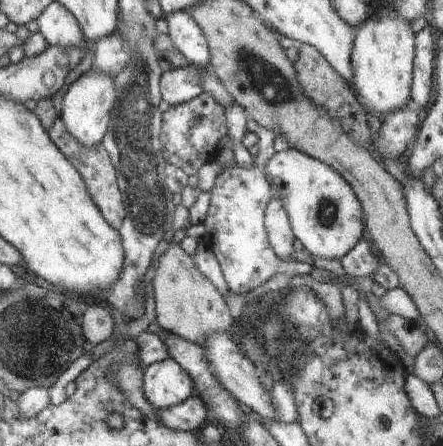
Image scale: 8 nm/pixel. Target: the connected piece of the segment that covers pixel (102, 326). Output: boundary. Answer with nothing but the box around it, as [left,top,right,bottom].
[82,303,114,346]

